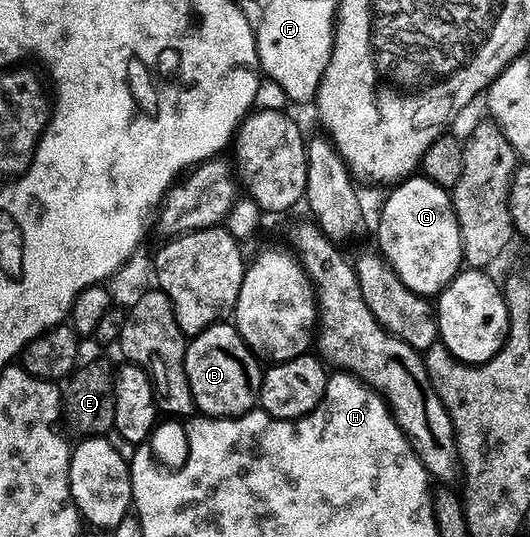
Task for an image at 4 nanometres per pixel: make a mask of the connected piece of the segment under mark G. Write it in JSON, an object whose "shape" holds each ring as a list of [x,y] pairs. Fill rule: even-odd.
{"shape":[[[412,174],[406,180],[399,181],[388,192],[391,193],[379,212],[378,251],[395,271],[397,278],[401,278],[405,286],[409,286],[409,290],[413,290],[418,296],[438,297],[443,288],[449,286],[449,282],[458,274],[463,264],[461,234],[448,189],[437,186],[422,174]]]}

